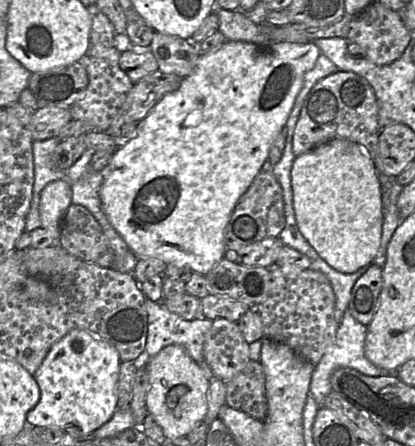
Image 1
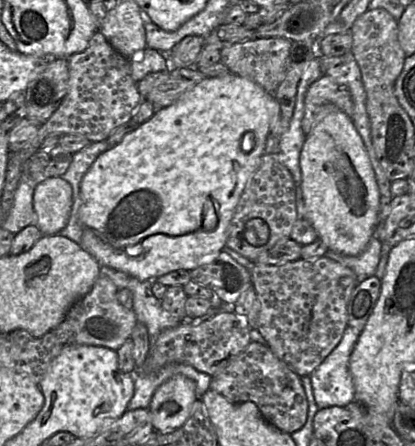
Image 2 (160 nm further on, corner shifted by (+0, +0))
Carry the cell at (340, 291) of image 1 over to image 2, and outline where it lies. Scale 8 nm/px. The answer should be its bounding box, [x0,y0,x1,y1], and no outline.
[324,236,381,283]

